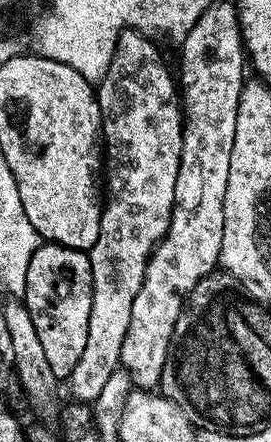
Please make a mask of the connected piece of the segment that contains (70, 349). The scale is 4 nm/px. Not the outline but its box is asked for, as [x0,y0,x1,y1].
[25,243,91,375]

